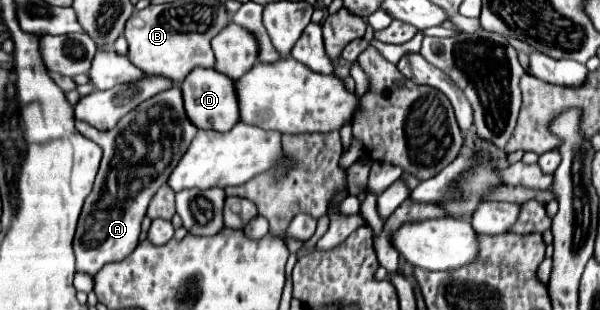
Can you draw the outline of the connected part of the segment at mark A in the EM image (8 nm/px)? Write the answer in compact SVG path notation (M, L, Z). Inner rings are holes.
M174 86L166 92L152 96L150 100L136 106L114 130L96 130L86 122L76 122L76 130L96 142L104 156L90 196L84 202L76 238L76 270L96 274L104 264L124 260L138 244L140 224L146 216L146 208L156 194L156 190L166 184L168 176L188 150L192 138L196 136L196 126L186 118L182 106L180 88ZM172 144L174 144L174 168L172 164ZM126 184L126 186L118 186Z

